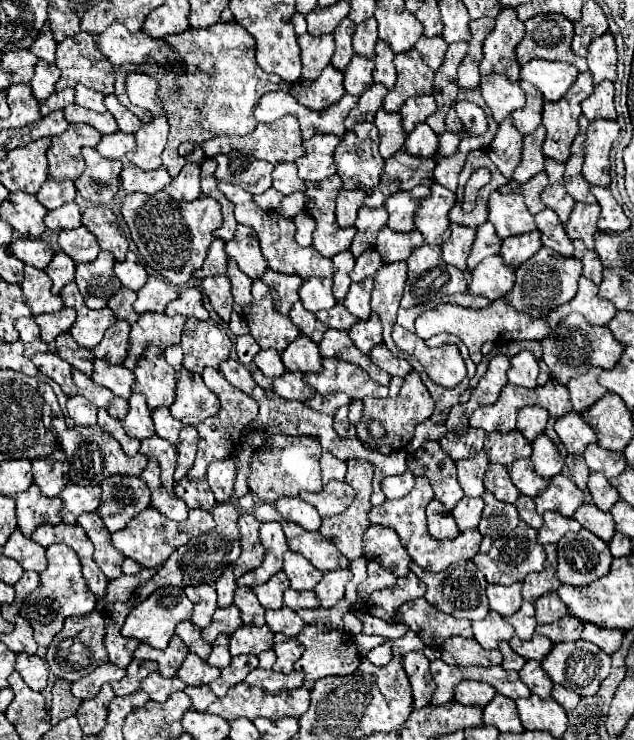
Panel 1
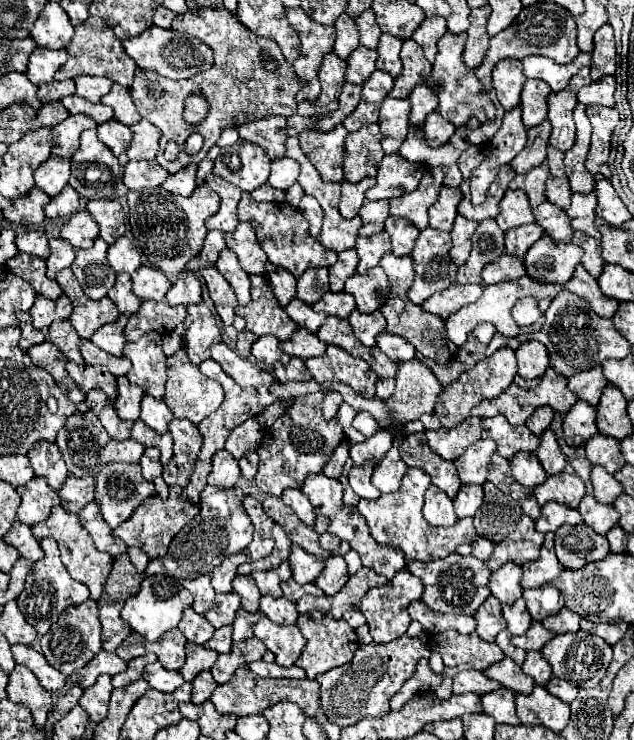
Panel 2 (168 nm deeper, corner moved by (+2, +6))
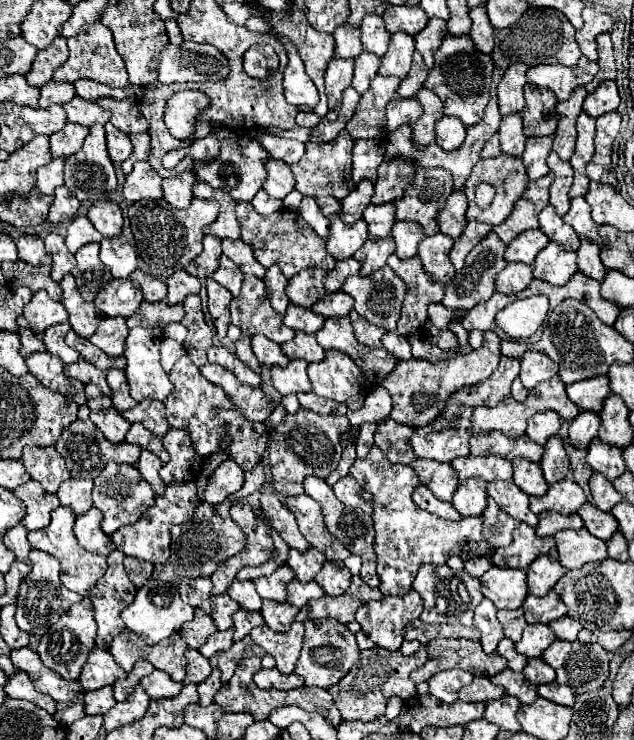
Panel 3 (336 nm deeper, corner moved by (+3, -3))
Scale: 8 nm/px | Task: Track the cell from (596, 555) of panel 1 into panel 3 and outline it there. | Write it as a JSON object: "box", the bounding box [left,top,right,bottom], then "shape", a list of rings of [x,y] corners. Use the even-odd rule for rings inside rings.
{"box":[555,528,607,570],"shape":[[[585,528],[561,530],[555,534],[559,562],[567,570],[577,570],[589,562],[601,562],[607,558],[607,546],[603,540],[591,536]]]}

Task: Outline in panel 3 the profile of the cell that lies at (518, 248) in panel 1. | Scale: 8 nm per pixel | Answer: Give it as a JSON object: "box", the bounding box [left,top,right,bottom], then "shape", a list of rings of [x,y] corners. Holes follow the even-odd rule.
{"box":[505,230,549,264],"shape":[[[541,230],[521,232],[521,236],[515,236],[515,240],[507,244],[505,260],[507,262],[533,264],[533,260],[539,254],[539,250],[543,250],[547,244],[549,244],[549,238]]]}

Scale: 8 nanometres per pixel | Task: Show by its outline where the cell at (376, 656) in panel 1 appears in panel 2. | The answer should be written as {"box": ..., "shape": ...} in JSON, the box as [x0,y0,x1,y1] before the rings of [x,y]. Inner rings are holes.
{"box":[360,569,424,643],"shape":[[[402,569],[394,575],[394,579],[390,579],[386,585],[382,587],[372,587],[368,589],[368,593],[362,597],[360,601],[360,611],[366,617],[366,623],[370,627],[370,633],[374,637],[376,643],[388,643],[398,639],[400,635],[406,633],[408,625],[410,625],[410,615],[408,615],[408,605],[416,599],[420,599],[424,591],[424,585],[418,577],[414,577],[410,571]]]}

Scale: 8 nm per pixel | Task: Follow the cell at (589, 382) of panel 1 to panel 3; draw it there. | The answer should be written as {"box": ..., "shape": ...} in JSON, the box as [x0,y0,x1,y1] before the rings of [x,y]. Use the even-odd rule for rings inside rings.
{"box":[567,376,609,412],"shape":[[[595,376],[589,380],[581,380],[577,384],[567,386],[567,396],[573,404],[577,404],[581,410],[601,412],[603,400],[609,396],[609,378],[607,376]]]}

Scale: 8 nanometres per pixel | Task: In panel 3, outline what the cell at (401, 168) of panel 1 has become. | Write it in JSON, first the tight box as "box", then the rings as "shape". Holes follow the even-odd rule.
{"box":[371,160,415,204],"shape":[[[395,160],[395,162],[383,162],[381,168],[377,170],[377,180],[375,180],[375,194],[371,198],[373,204],[387,204],[395,202],[405,194],[407,184],[413,180],[415,166]]]}

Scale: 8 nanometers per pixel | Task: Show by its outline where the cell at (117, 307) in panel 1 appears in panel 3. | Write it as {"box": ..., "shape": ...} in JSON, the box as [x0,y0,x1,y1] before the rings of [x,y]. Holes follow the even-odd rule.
{"box":[95,278,143,318],"shape":[[[129,278],[111,280],[105,284],[103,292],[97,296],[95,306],[107,316],[123,316],[129,318],[137,312],[139,304],[143,302],[141,290]]]}

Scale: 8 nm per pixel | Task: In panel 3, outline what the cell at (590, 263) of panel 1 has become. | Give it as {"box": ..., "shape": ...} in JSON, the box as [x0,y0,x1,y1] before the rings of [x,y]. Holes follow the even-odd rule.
{"box":[577,238,607,282],"shape":[[[581,238],[581,246],[577,250],[577,266],[585,276],[599,280],[599,282],[603,280],[603,276],[607,272],[599,260],[599,246],[585,238]]]}

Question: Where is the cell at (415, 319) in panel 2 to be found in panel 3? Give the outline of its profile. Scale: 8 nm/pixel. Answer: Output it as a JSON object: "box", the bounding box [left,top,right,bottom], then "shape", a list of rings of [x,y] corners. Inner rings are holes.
{"box":[387,254,445,338],"shape":[[[393,254],[389,256],[387,264],[407,286],[401,316],[397,320],[397,336],[409,338],[413,334],[423,334],[427,322],[427,304],[441,302],[445,288],[441,288],[441,284],[433,284],[433,280],[425,276],[421,260],[417,260],[417,256],[409,260],[399,260]]]}

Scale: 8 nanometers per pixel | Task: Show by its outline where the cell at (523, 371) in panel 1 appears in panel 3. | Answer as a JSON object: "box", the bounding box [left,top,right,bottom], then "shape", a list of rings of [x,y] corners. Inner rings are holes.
{"box":[521,350,559,390],"shape":[[[527,350],[521,358],[521,382],[527,390],[533,390],[539,382],[553,378],[559,372],[557,364],[553,364],[553,360],[549,360],[543,352],[537,350]]]}

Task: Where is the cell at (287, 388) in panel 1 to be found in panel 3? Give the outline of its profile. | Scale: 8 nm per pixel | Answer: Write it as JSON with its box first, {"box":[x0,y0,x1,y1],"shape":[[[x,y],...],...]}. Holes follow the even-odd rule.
{"box":[271,360,311,396],"shape":[[[291,360],[289,366],[285,366],[285,368],[273,366],[271,368],[271,378],[273,378],[273,386],[283,396],[287,396],[291,392],[309,392],[311,390],[305,360]]]}

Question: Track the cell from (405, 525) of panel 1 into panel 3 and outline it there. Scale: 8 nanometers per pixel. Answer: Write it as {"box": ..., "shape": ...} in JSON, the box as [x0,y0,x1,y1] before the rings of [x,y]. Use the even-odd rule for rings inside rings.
{"box":[349,446,491,596],"shape":[[[373,446],[365,458],[357,458],[353,462],[353,466],[349,470],[349,476],[353,476],[357,480],[357,484],[363,490],[371,492],[373,498],[375,498],[375,502],[373,502],[375,554],[377,554],[377,574],[381,578],[379,590],[383,594],[391,594],[391,596],[407,594],[411,590],[411,582],[413,582],[413,576],[417,574],[417,568],[423,566],[423,564],[445,564],[451,556],[461,556],[463,560],[467,560],[467,558],[491,554],[489,544],[485,544],[485,540],[481,536],[481,518],[475,516],[475,518],[461,518],[459,522],[449,522],[449,520],[429,516],[425,510],[419,510],[417,504],[411,498],[415,486],[421,484],[417,474],[409,466],[393,466],[393,464],[389,464],[385,454],[377,446]]]}

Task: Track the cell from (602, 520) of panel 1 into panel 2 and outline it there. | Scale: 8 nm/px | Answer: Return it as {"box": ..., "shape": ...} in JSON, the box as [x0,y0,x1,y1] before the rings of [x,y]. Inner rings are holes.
{"box":[578,495,618,535],"shape":[[[586,495],[580,501],[578,511],[580,511],[584,523],[590,525],[600,535],[606,535],[618,523],[618,511],[612,505],[598,503],[592,495]]]}

